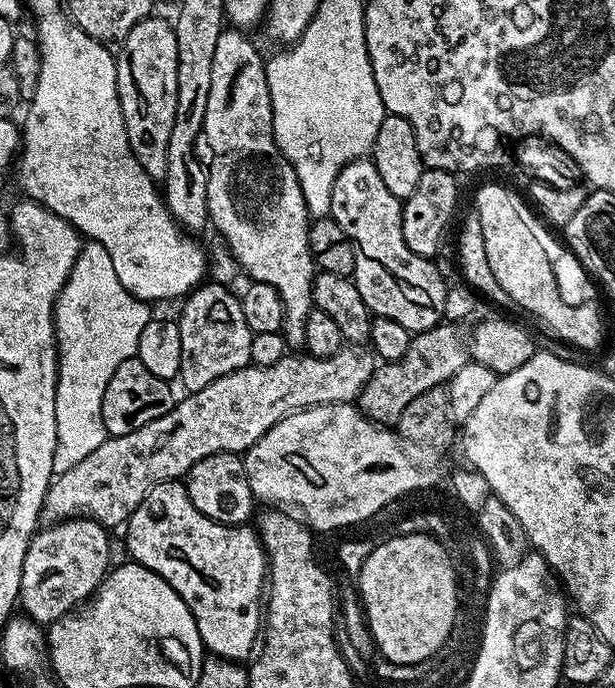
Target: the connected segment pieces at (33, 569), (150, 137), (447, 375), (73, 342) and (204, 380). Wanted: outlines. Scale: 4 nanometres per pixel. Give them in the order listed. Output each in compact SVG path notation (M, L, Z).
M73 518L49 523L41 527L33 536L26 550L26 558L22 562L22 582L20 583L19 607L23 615L29 616L41 626L52 624L55 620L63 620L77 606L84 603L110 571L108 564L109 529L103 528L96 520Z
M159 14L146 17L142 22L138 22L138 26L134 26L134 30L130 30L130 34L126 34L115 57L119 104L126 125L127 141L146 174L149 174L152 180L162 182L168 176L170 135L177 110L178 38L173 21L163 20Z
M441 322L430 330L415 333L402 358L381 363L372 373L370 382L366 382L358 397L360 411L375 424L392 426L418 394L447 385L470 359L470 344L466 332L460 328L463 327L456 322Z
M88 240L81 247L78 258L62 286L62 290L56 295L56 350L58 363L56 365L56 415L57 429L64 428L97 428L103 429L102 422L102 394L106 394L106 385L110 383L110 374L122 366L124 360L135 357L138 350L138 338L142 338L142 330L154 319L149 301L139 300L118 278L114 271L114 262L102 246L96 240Z
M227 283L204 284L192 289L183 301L184 309L178 315L182 334L182 366L178 377L184 383L185 393L197 392L210 382L222 378L239 368L248 367L252 358L254 333L246 326L240 297L231 292Z

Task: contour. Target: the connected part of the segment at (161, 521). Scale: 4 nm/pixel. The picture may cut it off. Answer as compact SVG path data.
M180 480L154 485L126 521L127 528L124 544L132 555L129 557L146 566L146 570L154 570L154 574L166 578L166 582L178 590L182 602L186 602L190 614L194 614L205 649L223 660L247 661L262 636L262 601L266 596L268 557L264 555L259 531L252 526L223 524L214 522L214 518L206 518L206 514L190 502L187 487Z

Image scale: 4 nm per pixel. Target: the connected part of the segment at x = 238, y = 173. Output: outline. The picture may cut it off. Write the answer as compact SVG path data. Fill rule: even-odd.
M231 26L218 34L218 47L214 49L214 63L210 74L210 98L206 102L206 118L196 139L197 157L205 158L208 181L206 182L206 202L211 227L220 231L222 239L228 243L227 251L237 262L239 271L244 272L252 282L266 282L282 294L284 306L284 327L282 335L289 345L300 346L306 334L306 318L314 307L312 283L318 271L312 256L312 226L298 182L294 166L276 145L272 129L272 107L270 106L270 86L266 82L265 57L260 57L258 49L252 45L247 31Z

